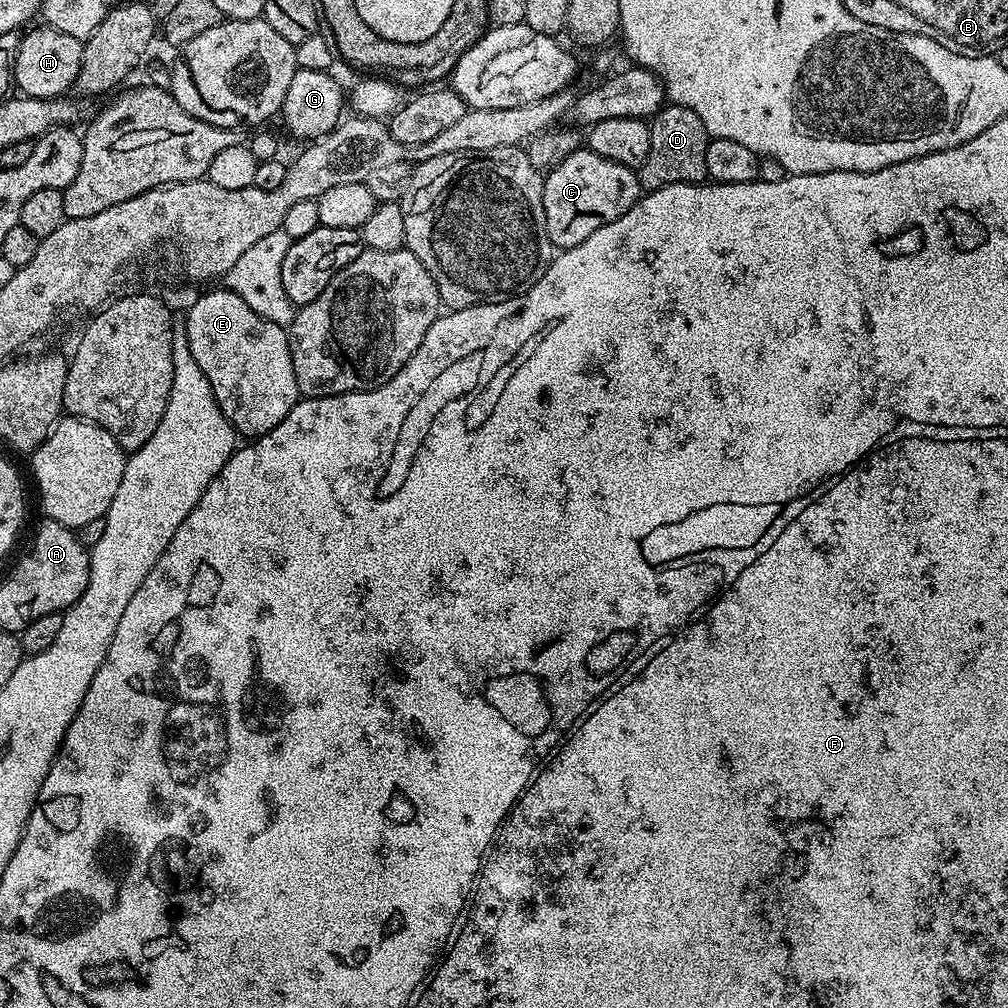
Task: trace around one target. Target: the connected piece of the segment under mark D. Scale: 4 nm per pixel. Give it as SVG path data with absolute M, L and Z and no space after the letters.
M665 103L650 120L650 154L638 169L640 186L645 193L671 184L703 184L708 180L706 146L710 137L702 118L681 104Z

